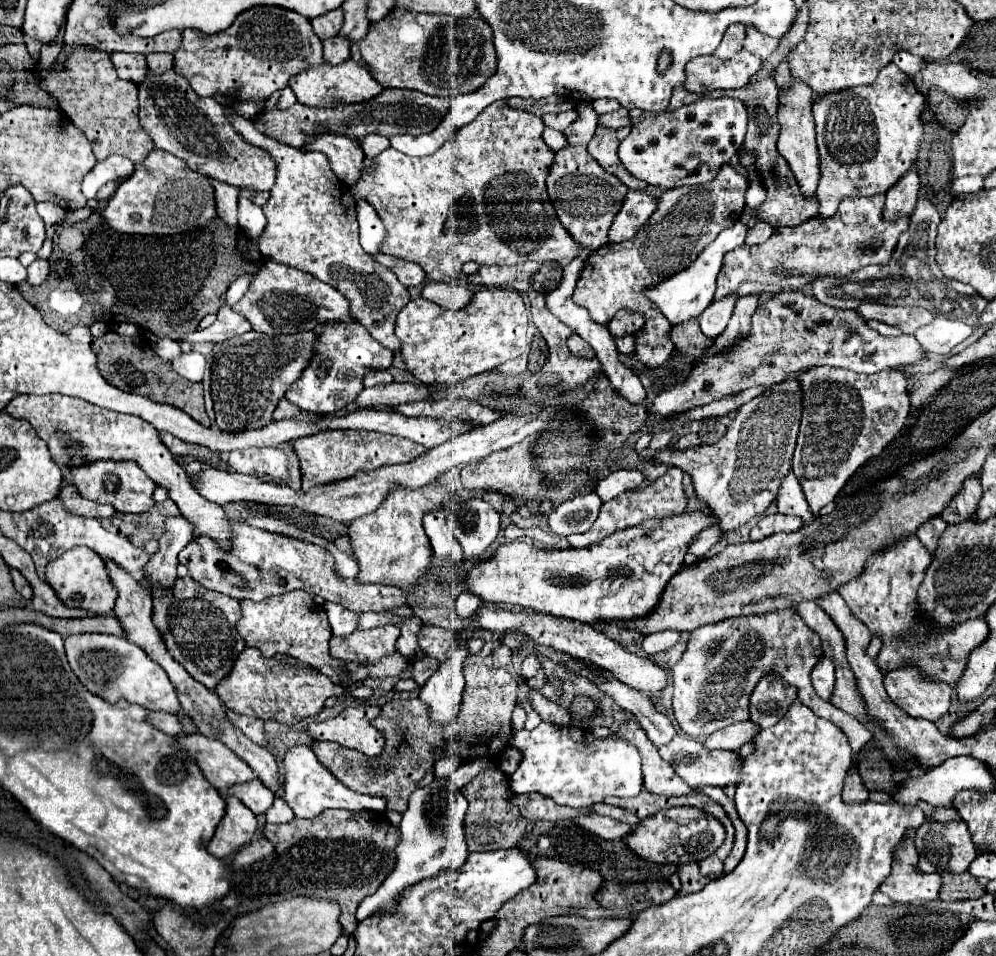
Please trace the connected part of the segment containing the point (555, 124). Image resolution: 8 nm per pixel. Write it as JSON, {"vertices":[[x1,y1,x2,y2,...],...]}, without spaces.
{"vertices":[[567,110,567,112,561,112,561,114,557,114,557,116,549,116,549,118,545,120,545,126,563,132,563,130,565,130,571,122,575,122,575,120,577,120,577,110]]}

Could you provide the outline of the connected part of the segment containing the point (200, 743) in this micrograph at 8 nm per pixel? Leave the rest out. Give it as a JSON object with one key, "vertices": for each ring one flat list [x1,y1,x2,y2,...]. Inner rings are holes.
{"vertices":[[195,732,179,736,177,742,181,750,185,750,197,762,209,784,213,784,219,792,255,778,255,772,219,740]]}

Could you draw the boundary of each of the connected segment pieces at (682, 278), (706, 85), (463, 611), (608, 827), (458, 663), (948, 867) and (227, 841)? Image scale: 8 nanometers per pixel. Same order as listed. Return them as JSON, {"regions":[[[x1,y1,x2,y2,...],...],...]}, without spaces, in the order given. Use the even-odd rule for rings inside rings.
{"regions":[[[735,222,733,226,721,230,721,234,715,238,715,242,705,246,705,250,695,258,695,262,691,266,673,274,673,278,665,278,665,282,659,282,657,286,649,286,649,290,645,290,645,298,649,302,653,302,653,306,657,310,661,310,661,314,671,324,679,324,688,321,689,318,699,316,713,302,713,294,715,294,715,288,717,288,715,280,719,276,723,256,729,250,735,250,737,246,741,246,743,240,745,240,745,234,747,234,747,226,741,224,741,222]],[[741,50,729,60,719,60,715,56,697,56,687,64,685,88,697,94,719,88,743,88,759,68,761,60,747,50]],[[459,594,459,598,457,598,457,614,459,614,459,618,463,620,463,628,467,628,467,624,469,624,469,616,477,610,481,606,481,600,479,598,473,598,471,594]],[[587,814,587,816,577,816,571,820,573,824,605,838,605,840,617,840,617,838,625,838,631,832,631,826,625,822,617,822,613,818,607,816,599,816,599,814]],[[461,630,455,634,457,638,451,658,439,666,439,670,419,692,419,698,431,708,431,720,439,724,453,722,453,718,457,718,463,694,463,662,467,658,467,640,461,636]],[[923,822,917,832,915,832,915,846,919,852,919,868,923,872,953,872,953,874,963,874,969,870,969,862,979,854,977,848,973,846,971,834,965,826,965,822]],[[227,796,227,812,219,822,215,836,207,844,207,852,215,858,227,858,251,840,257,830,255,814,237,798]]]}

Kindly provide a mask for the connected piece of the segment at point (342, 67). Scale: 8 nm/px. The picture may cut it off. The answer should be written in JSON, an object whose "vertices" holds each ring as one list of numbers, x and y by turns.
{"vertices":[[349,60,343,62,339,66,329,66,329,64,321,64,315,68,309,68,297,76,291,78,289,84,297,96,299,104,305,106,315,106,315,108,333,108,339,104,357,104,357,102,365,102,369,98,375,98,377,94,381,94,381,84,357,62]]}

